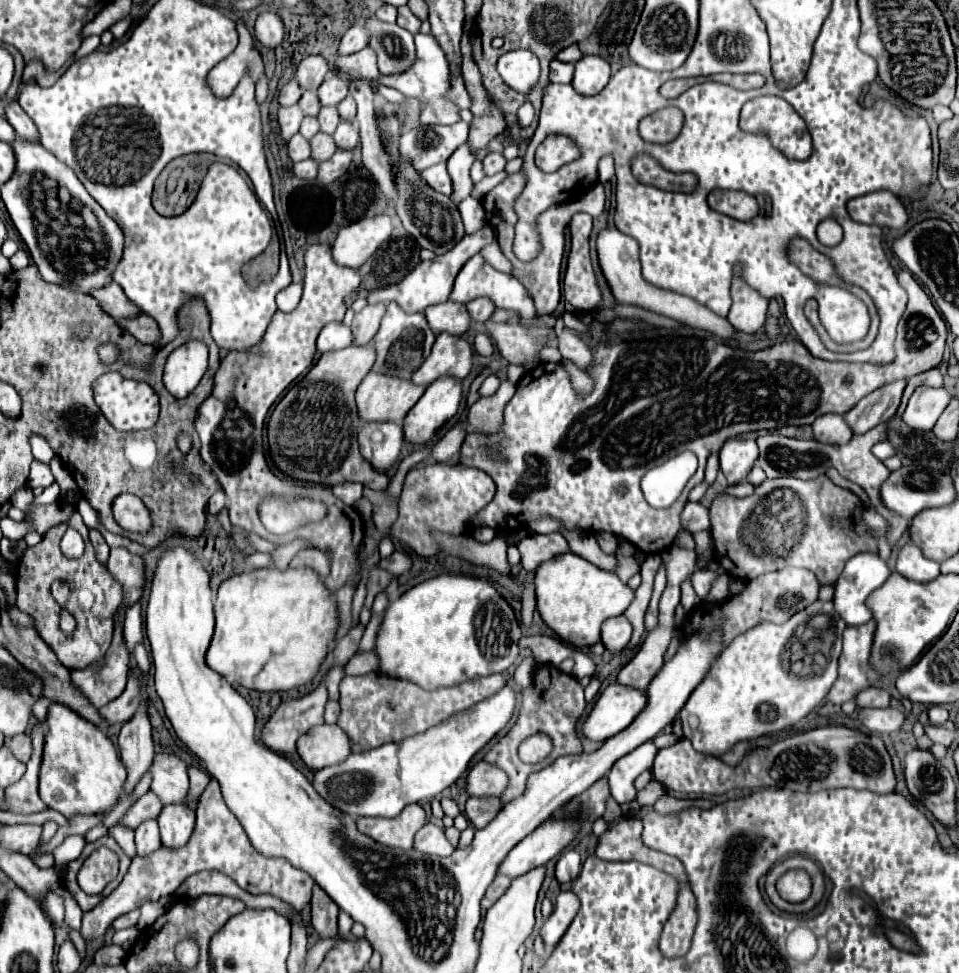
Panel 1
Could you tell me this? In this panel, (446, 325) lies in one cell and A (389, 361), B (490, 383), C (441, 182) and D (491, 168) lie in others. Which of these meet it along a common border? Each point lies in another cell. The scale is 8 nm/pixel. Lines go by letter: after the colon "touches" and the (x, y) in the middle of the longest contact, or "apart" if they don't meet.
A: touches (428, 325)
B: apart
C: apart
D: apart

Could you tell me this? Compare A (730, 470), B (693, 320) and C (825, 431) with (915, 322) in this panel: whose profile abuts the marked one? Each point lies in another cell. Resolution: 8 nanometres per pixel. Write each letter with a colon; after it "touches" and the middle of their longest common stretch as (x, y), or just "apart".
A: touches (727, 440)
B: touches (717, 338)
C: touches (823, 414)

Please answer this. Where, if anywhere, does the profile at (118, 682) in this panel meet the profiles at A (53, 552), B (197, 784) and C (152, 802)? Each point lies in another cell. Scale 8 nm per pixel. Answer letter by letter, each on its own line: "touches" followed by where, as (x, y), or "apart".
A: touches (94, 661)
B: apart
C: apart

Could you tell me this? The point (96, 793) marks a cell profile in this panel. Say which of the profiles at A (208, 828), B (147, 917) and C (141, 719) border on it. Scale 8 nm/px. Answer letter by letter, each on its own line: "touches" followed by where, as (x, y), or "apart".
A: apart
B: apart
C: touches (123, 764)

